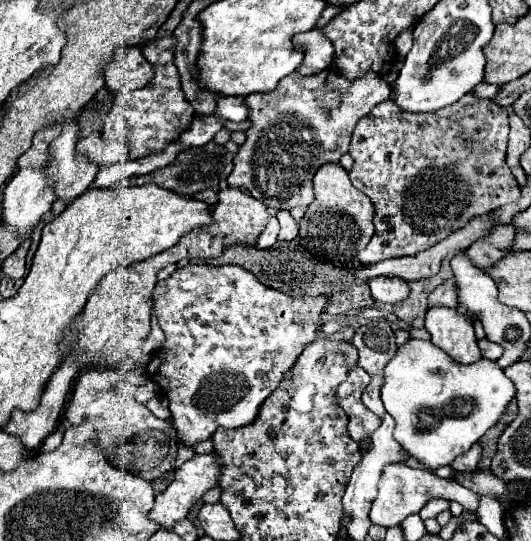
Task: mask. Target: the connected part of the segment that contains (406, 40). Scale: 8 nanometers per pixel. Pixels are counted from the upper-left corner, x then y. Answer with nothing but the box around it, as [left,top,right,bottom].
[396,26,414,56]

